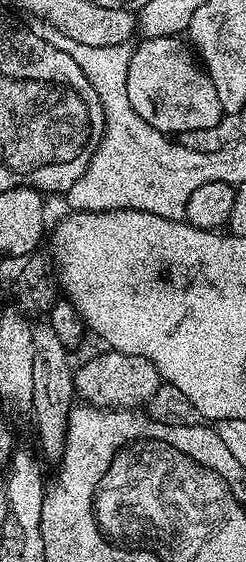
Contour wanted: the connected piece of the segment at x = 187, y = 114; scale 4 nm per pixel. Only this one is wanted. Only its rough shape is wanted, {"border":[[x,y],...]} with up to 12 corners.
{"border":[[175,35],[134,44],[133,109],[168,137],[223,119],[217,89]]}

